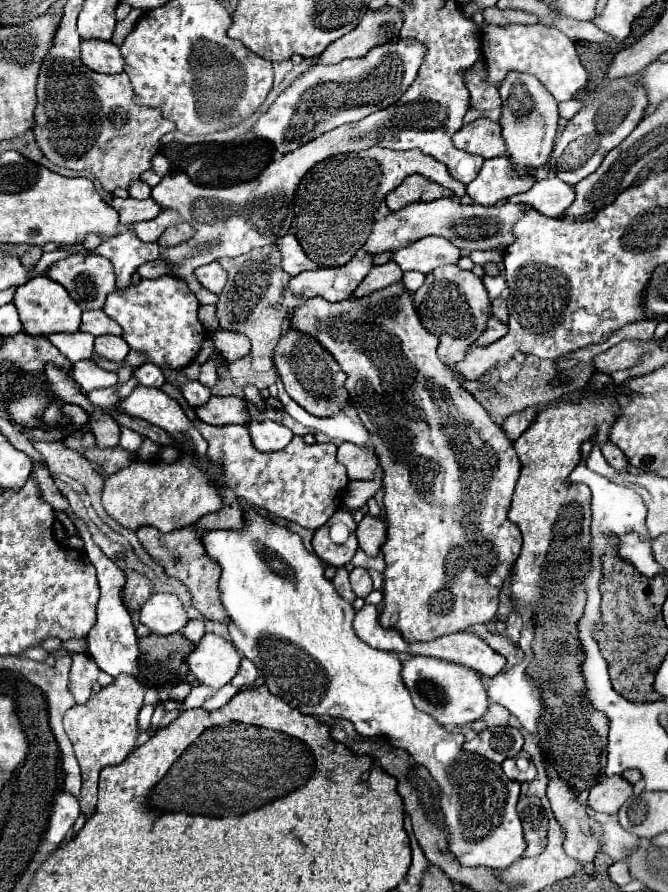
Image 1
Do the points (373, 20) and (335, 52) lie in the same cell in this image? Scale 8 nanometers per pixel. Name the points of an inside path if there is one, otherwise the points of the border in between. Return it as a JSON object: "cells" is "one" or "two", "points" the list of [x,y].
{"cells":"one","points":[[359,41]]}

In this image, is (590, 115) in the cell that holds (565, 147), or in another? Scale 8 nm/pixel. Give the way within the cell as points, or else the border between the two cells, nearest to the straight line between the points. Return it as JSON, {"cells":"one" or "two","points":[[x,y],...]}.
{"cells":"one","points":[[563,141],[576,134]]}

